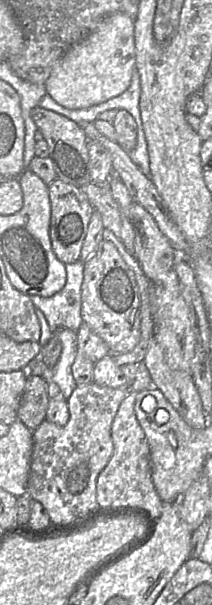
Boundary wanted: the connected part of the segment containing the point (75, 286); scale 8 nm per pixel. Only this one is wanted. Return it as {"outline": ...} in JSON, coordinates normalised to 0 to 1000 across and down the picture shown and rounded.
{"outline":[[[401,433],[311,436],[311,468],[241,491],[146,489],[156,504],[198,514],[245,547],[363,547],[387,536],[382,474]]]}

